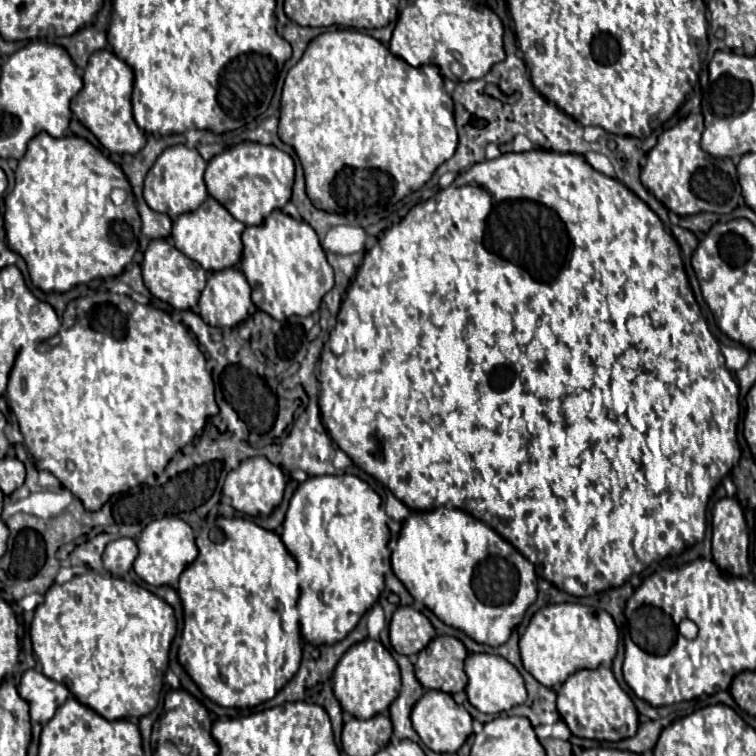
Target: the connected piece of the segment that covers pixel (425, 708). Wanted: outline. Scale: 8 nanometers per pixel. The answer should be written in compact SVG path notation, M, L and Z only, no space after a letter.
M430 690L426 692L414 706L411 712L411 722L420 736L420 740L434 752L440 754L452 754L456 752L466 738L472 734L472 716L466 712L464 706L456 704L454 698L446 692Z

